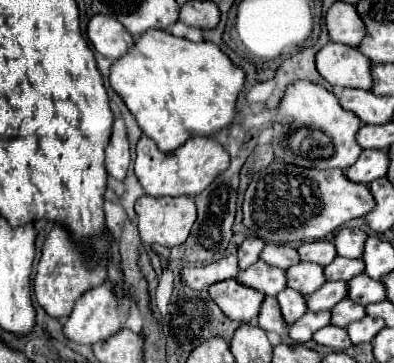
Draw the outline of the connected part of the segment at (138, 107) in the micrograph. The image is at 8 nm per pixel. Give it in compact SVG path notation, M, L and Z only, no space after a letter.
M149 29L111 65L109 83L133 113L143 135L153 139L163 153L171 153L189 137L211 137L231 123L235 115L235 99L243 89L243 71L235 67L215 43L193 43L161 29Z

